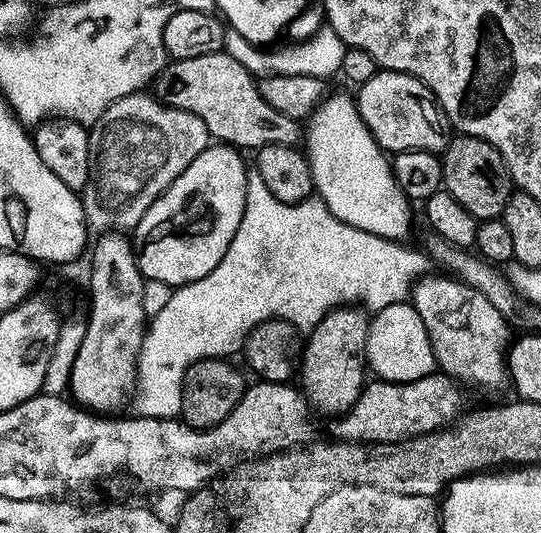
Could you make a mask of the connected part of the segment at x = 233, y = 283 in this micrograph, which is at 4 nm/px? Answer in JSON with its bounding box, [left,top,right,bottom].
[132,173,432,419]

